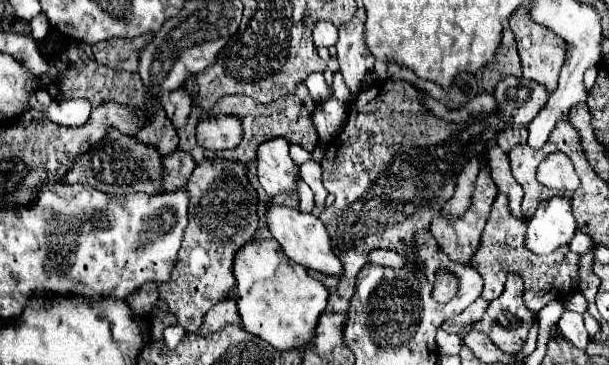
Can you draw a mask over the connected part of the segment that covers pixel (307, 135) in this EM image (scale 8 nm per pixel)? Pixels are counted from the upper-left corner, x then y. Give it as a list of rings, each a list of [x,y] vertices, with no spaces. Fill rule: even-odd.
[[[298,85],[296,93],[292,95],[286,95],[278,101],[272,101],[272,103],[256,103],[254,99],[246,97],[246,95],[226,95],[222,97],[212,111],[208,113],[202,113],[202,109],[194,109],[188,117],[188,123],[186,127],[180,131],[178,129],[178,137],[180,137],[180,143],[178,143],[178,149],[186,151],[192,155],[192,159],[196,163],[208,159],[224,159],[224,161],[238,161],[238,163],[254,163],[254,153],[258,149],[260,143],[264,141],[270,141],[274,137],[284,137],[286,141],[290,143],[298,143],[302,145],[306,151],[314,151],[316,145],[318,145],[318,135],[314,133],[314,127],[310,125],[310,113],[316,109],[316,103],[310,99],[310,93],[306,89],[306,85]],[[216,115],[232,115],[232,117],[238,117],[240,123],[242,123],[242,141],[236,149],[230,149],[230,151],[206,151],[202,149],[198,143],[196,143],[196,125],[208,117],[216,117]]]

